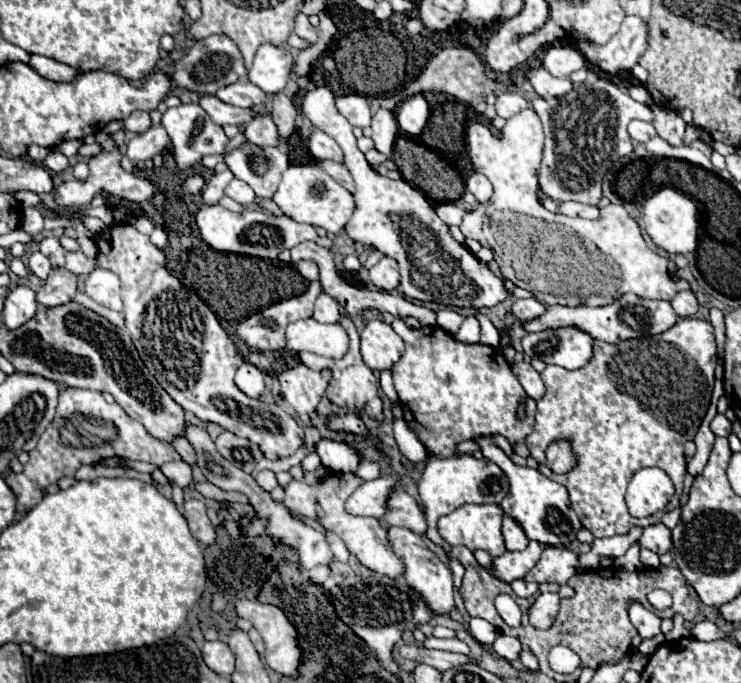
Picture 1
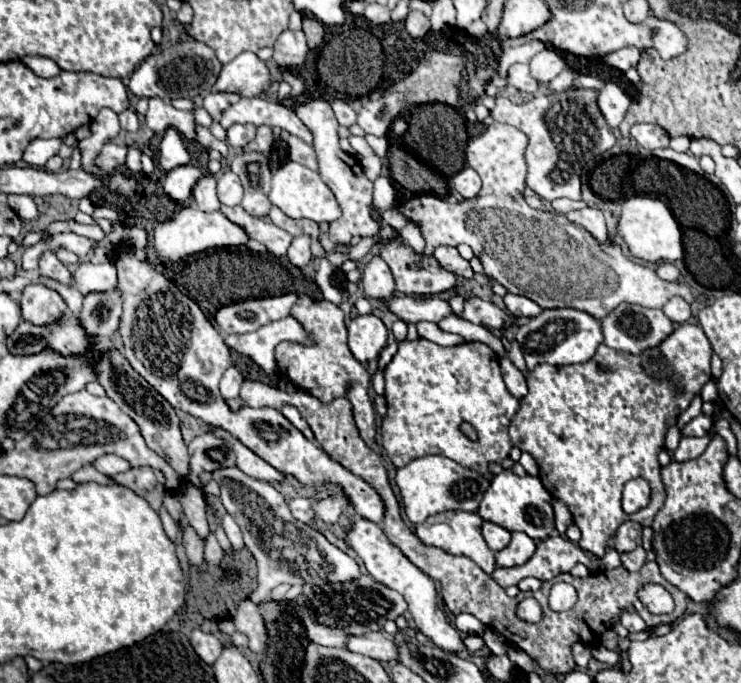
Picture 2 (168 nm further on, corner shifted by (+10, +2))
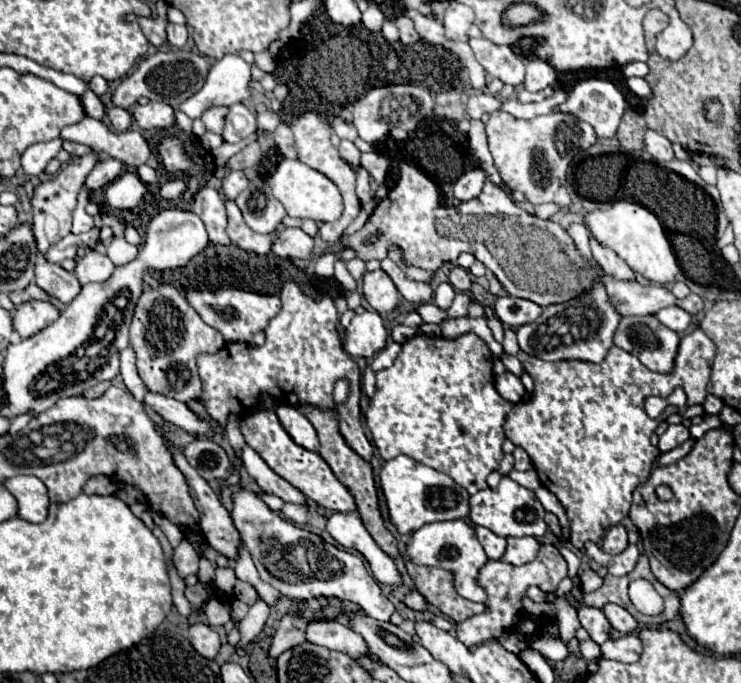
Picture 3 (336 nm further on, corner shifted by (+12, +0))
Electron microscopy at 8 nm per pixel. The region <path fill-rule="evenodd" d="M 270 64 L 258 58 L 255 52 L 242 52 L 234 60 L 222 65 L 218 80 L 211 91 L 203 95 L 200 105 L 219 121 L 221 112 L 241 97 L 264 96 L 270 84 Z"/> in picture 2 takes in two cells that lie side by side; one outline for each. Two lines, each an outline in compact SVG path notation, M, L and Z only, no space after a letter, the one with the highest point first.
M242 52L234 60L222 65L211 91L234 92L245 98L264 96L264 90L270 84L269 66L255 52Z
M208 91L203 95L200 105L212 116L213 120L219 121L221 112L231 104L239 102L241 96L234 92Z

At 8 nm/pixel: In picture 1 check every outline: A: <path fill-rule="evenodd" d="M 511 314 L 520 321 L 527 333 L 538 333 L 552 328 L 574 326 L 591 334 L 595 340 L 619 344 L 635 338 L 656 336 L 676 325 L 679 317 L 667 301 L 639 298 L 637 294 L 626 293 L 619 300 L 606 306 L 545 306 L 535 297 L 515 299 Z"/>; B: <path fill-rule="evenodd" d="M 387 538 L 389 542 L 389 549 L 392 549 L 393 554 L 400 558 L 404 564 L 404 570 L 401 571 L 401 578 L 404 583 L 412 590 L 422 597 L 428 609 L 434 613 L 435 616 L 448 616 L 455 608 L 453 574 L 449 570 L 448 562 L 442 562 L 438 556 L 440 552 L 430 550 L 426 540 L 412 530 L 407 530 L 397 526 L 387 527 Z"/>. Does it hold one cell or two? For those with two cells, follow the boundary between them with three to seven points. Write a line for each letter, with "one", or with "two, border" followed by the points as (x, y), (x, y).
A: two, border (546, 306), (543, 312), (536, 317), (525, 318), (520, 321)
B: one

